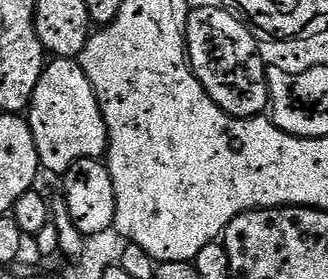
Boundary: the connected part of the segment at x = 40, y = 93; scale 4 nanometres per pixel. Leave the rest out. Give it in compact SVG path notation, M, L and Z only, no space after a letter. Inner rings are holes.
M55 58L44 65L26 120L31 125L40 167L46 173L48 170L62 176L69 167L77 164L77 160L102 159L107 153L105 116L93 92L93 84L89 84L89 76L85 76L76 59Z

